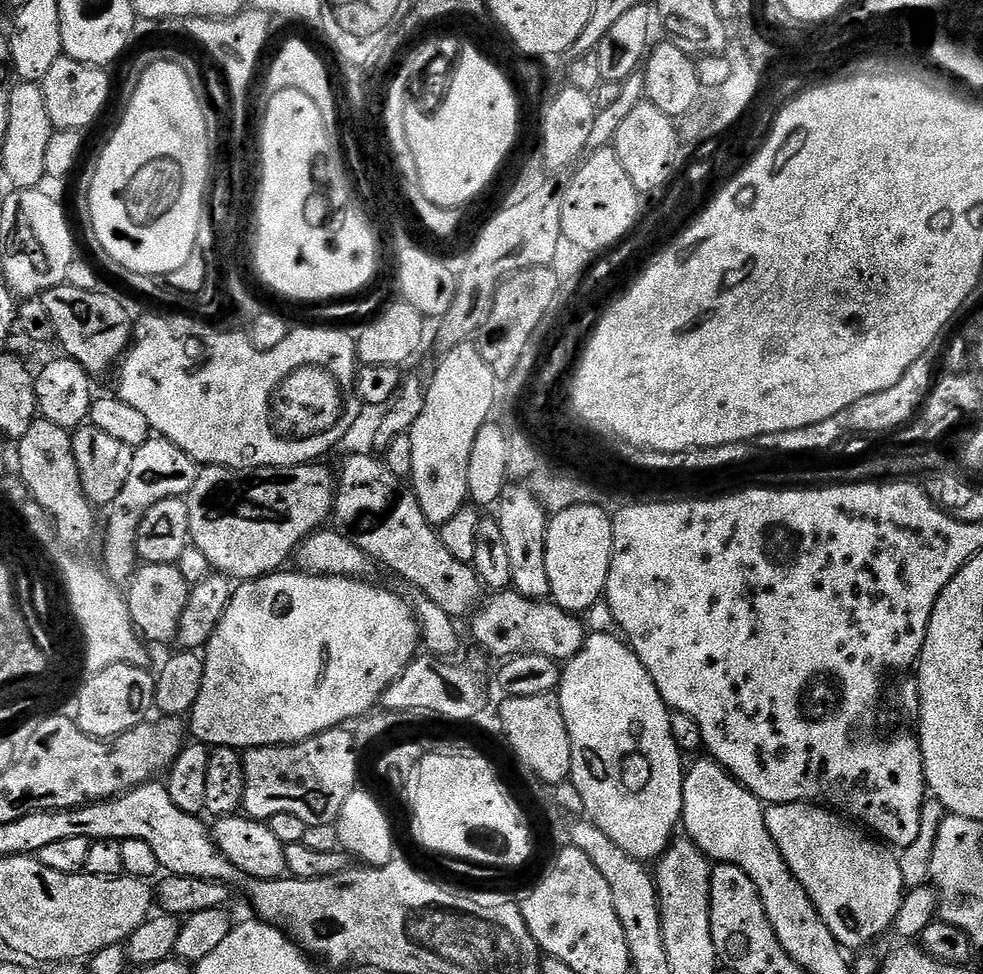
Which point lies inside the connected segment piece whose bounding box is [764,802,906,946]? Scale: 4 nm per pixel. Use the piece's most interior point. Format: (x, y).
(855, 884)

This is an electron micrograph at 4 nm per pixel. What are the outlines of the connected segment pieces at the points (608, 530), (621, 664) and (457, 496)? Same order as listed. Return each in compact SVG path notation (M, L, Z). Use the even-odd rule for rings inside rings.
M597 504L570 506L570 510L555 513L548 521L546 534L546 578L550 582L551 599L562 610L584 614L587 608L601 603L612 561L612 516Z
M596 632L593 636L591 633L585 639L582 650L578 650L574 659L563 665L560 673L558 695L562 706L562 718L566 718L566 730L570 734L570 750L572 751L570 783L578 790L578 794L582 794L587 819L596 824L598 830L602 830L602 834L610 834L610 838L614 838L614 842L618 842L618 846L622 846L622 850L626 850L626 854L630 854L636 860L655 862L663 856L682 824L680 815L682 814L682 790L686 763L684 764L683 758L680 757L680 748L676 745L675 734L672 733L673 713L662 698L662 694L658 694L658 686L654 686L654 678L650 678L646 666L642 666L638 654L634 654L630 645L619 635L616 636L611 636L608 632Z
M465 342L454 346L439 357L436 373L426 384L422 414L407 433L410 446L414 446L414 466L410 487L422 506L422 514L434 526L450 522L458 510L469 503L467 475L474 440L484 424L489 423L493 405L494 370L475 343Z

